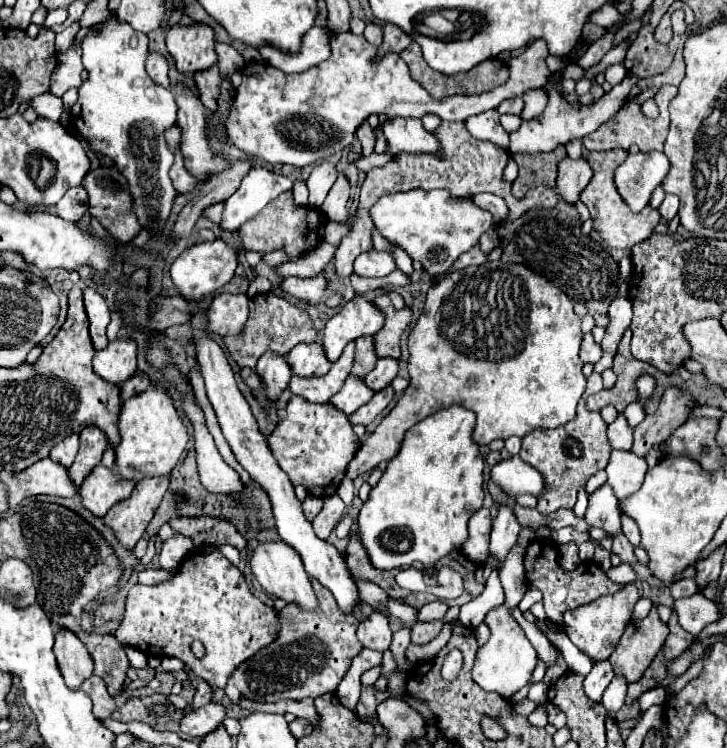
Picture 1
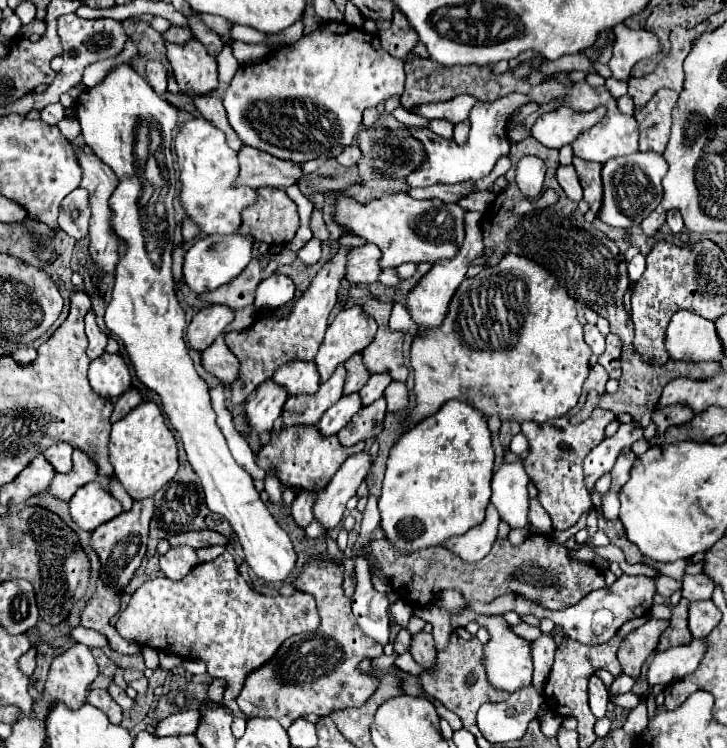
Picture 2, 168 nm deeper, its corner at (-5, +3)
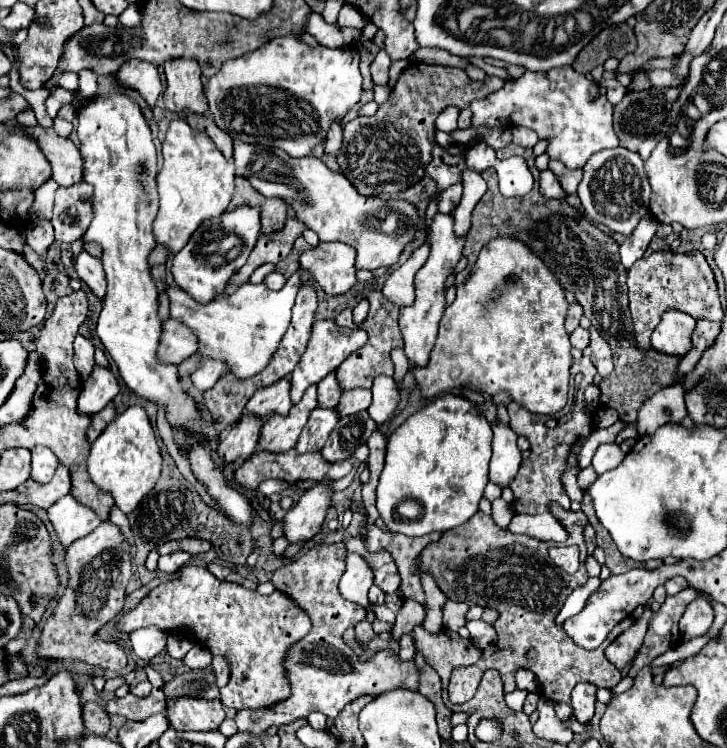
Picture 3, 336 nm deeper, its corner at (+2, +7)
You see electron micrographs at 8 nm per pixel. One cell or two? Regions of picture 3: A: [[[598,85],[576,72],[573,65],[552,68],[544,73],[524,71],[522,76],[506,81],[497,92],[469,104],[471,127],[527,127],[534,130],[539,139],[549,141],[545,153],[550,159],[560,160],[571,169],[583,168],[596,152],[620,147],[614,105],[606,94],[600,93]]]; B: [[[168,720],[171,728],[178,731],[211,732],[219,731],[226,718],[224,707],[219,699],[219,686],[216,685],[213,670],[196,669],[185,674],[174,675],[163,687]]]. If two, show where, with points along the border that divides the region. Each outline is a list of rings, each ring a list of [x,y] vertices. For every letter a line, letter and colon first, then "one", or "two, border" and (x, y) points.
A: one
B: two, border (218, 698), (205, 699), (180, 696), (166, 700)

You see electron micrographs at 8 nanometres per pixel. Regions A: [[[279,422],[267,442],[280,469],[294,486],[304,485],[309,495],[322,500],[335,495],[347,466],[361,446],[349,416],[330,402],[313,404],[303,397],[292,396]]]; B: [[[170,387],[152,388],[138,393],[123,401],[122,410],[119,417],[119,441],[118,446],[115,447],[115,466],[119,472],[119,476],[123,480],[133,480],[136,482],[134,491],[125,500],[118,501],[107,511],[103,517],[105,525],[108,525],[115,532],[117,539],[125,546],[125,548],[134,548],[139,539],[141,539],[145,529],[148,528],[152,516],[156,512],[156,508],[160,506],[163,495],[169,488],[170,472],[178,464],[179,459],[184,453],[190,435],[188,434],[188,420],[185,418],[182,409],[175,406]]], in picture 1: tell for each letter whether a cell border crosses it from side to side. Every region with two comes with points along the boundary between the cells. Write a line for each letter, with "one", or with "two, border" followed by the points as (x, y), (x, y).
A: one
B: two, border (168, 475), (146, 476), (136, 482)

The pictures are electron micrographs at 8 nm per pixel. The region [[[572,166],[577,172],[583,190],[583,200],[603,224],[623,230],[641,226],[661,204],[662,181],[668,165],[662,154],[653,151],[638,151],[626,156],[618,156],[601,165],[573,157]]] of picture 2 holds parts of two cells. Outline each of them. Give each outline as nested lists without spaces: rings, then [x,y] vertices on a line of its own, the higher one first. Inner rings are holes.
[[[638,151],[626,156],[618,156],[602,165],[602,209],[596,218],[603,224],[623,230],[641,226],[661,204],[662,181],[668,165],[662,154],[653,151]]]
[[[573,157],[572,166],[577,172],[579,184],[583,190],[583,200],[588,202],[590,210],[595,214],[602,209],[602,175],[603,166],[599,162],[588,162]]]

